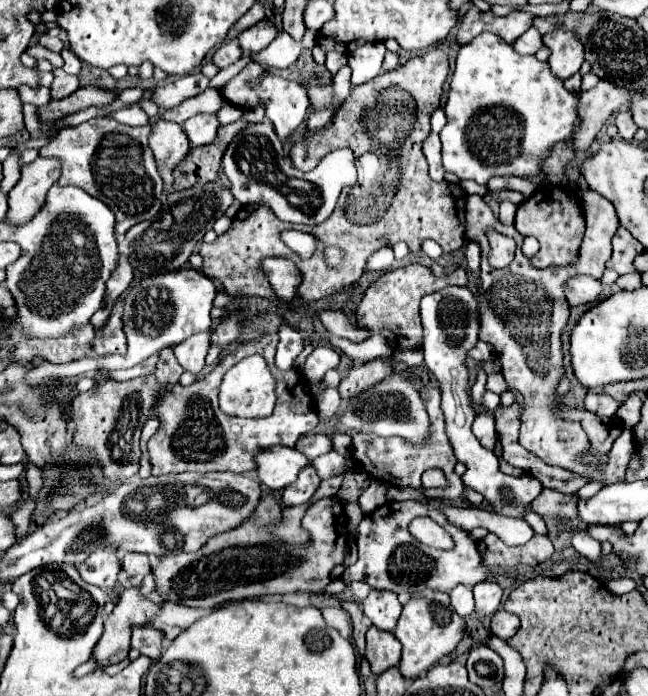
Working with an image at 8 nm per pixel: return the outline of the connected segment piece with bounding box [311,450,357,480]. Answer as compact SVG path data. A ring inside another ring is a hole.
M333 450L329 454L323 454L323 456L315 458L311 462L311 466L317 470L317 474L319 474L321 480L329 480L329 478L333 478L337 474L343 474L343 472L355 468L357 462L351 456L341 456L341 454L337 454Z

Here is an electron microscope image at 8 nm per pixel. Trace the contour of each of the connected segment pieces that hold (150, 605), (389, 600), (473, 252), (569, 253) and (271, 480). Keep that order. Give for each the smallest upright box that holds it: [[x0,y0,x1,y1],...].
[[91,588,161,668],[361,590,401,630],[465,242,481,272],[515,186,585,268],[255,446,309,490]]

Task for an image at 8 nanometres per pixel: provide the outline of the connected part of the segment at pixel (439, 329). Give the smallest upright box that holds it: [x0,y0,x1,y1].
[421,286,543,518]

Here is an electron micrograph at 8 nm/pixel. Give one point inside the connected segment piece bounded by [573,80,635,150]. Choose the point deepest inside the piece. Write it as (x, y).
(595, 106)

